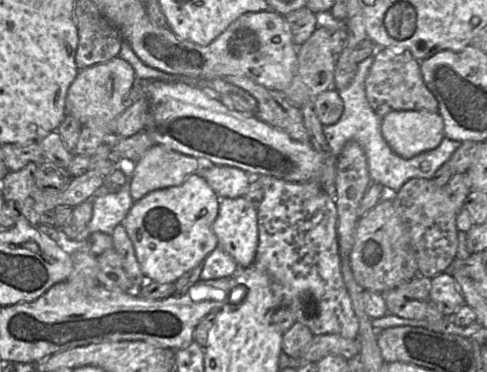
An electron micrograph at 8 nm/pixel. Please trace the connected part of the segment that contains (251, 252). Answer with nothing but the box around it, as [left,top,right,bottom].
[212,196,258,268]

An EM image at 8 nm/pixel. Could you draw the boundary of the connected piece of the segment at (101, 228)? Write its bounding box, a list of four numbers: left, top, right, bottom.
[76,160,134,241]

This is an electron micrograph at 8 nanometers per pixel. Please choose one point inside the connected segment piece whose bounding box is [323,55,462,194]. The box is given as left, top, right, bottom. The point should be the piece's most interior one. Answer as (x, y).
(359, 122)

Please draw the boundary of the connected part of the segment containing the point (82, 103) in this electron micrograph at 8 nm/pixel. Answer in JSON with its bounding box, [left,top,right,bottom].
[66,56,137,140]

